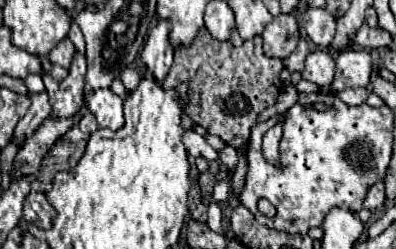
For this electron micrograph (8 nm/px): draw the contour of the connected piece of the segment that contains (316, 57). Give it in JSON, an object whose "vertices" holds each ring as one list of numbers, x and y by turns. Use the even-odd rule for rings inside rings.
{"vertices":[[315,49,309,53,303,75,307,81,317,83,319,87,327,87,333,81,333,71,335,71,335,61,325,49]]}

